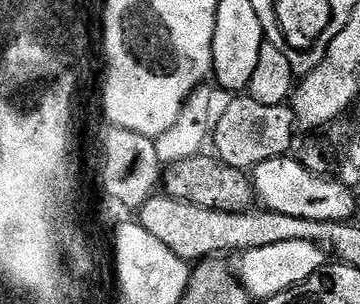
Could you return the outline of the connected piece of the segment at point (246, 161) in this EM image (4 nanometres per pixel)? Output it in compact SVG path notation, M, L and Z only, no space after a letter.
M247 94L229 100L231 101L221 116L219 113L212 128L213 151L217 159L228 166L251 170L264 160L285 155L293 147L292 131L297 131L298 125L288 104L262 106L262 102L254 102L254 98Z

